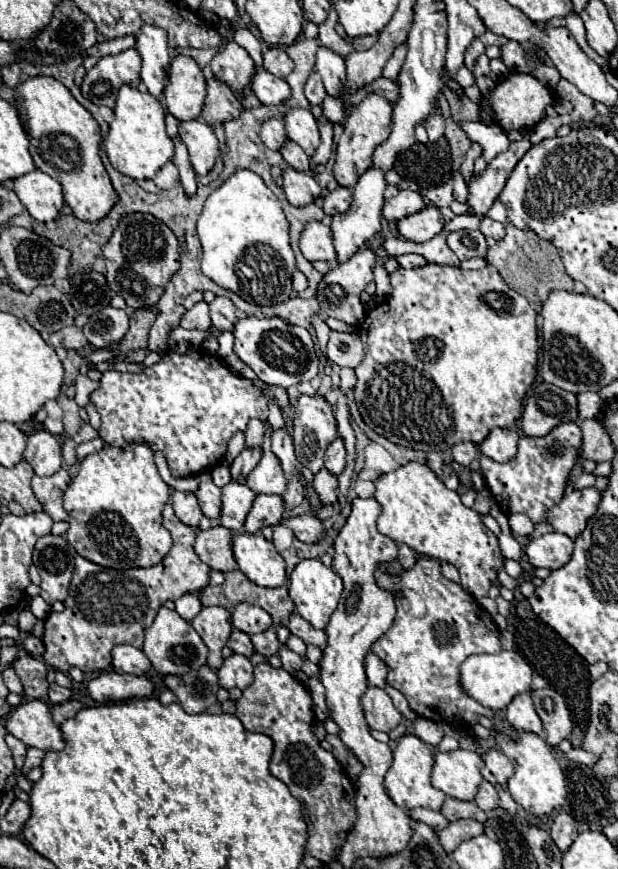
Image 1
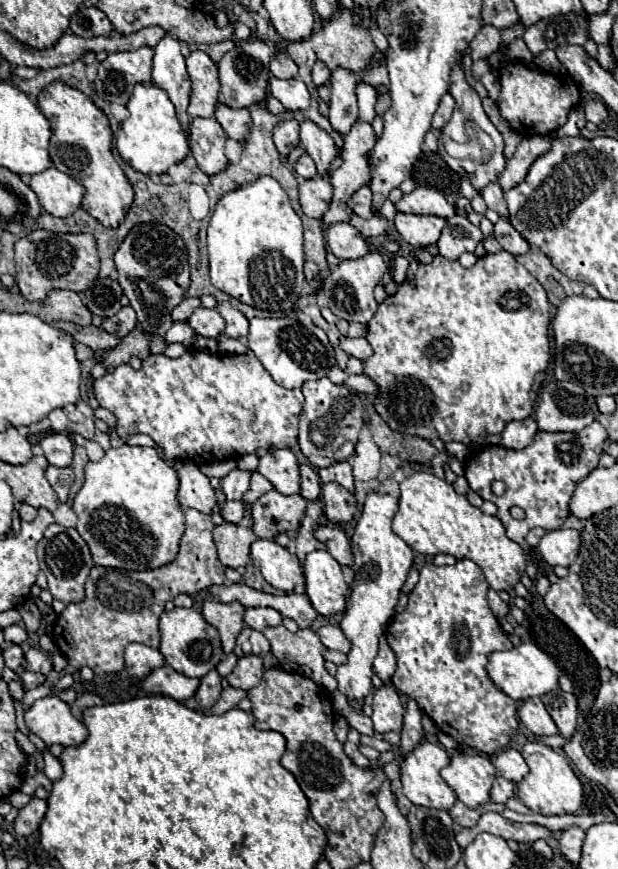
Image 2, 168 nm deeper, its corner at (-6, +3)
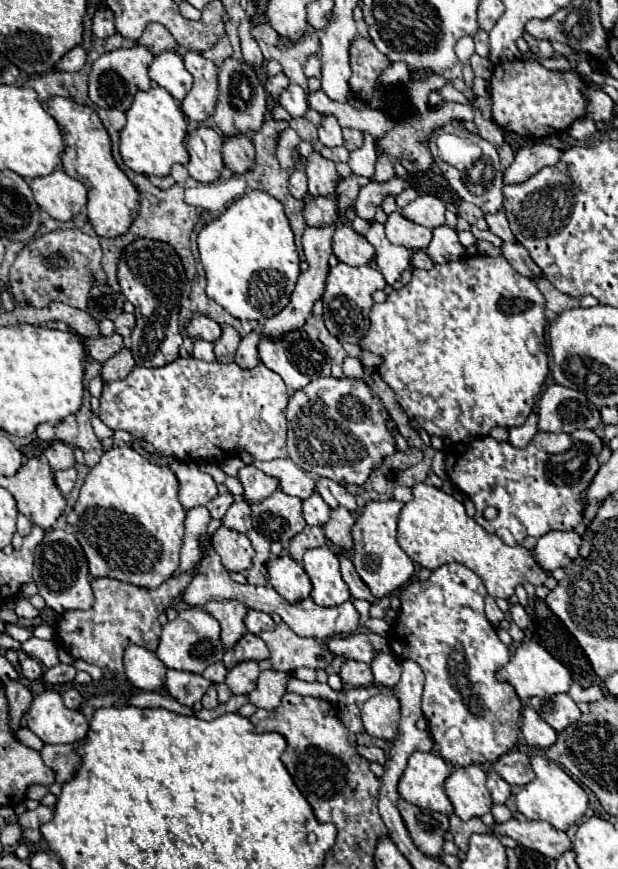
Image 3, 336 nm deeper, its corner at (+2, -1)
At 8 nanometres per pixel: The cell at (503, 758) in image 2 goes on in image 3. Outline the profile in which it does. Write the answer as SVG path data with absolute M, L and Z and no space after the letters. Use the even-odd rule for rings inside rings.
M516 749L508 751L494 763L494 771L510 785L526 785L534 779L534 771L530 769L528 757Z

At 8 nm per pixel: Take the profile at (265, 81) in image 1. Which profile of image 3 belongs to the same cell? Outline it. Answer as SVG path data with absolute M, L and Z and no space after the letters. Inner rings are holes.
M288 85L278 97L278 105L284 107L292 117L302 117L308 109L308 99L300 85Z

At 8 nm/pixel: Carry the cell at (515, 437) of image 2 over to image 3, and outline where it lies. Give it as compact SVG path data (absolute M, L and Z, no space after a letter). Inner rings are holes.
M532 413L522 427L512 427L512 429L508 431L508 441L510 441L514 447L526 447L526 445L532 441L534 433L538 431L538 429L536 429L536 423L538 423L538 417L536 417L536 413Z

